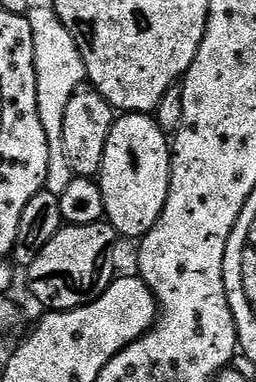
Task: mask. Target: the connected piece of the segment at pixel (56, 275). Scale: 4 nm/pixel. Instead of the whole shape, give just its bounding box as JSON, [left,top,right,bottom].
[27,221,117,311]

